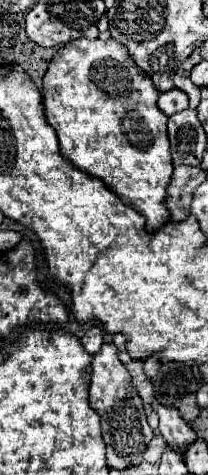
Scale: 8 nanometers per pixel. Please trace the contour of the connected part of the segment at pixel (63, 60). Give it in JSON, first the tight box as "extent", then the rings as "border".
{"extent":[43,38,173,230],"border":[[[81,38],[55,52],[43,78],[43,108],[47,122],[59,136],[61,154],[79,170],[105,182],[123,202],[147,218],[147,228],[157,230],[169,218],[165,206],[165,188],[173,174],[171,150],[167,140],[167,116],[157,106],[157,88],[137,64],[133,64],[127,48],[117,40]]]}

